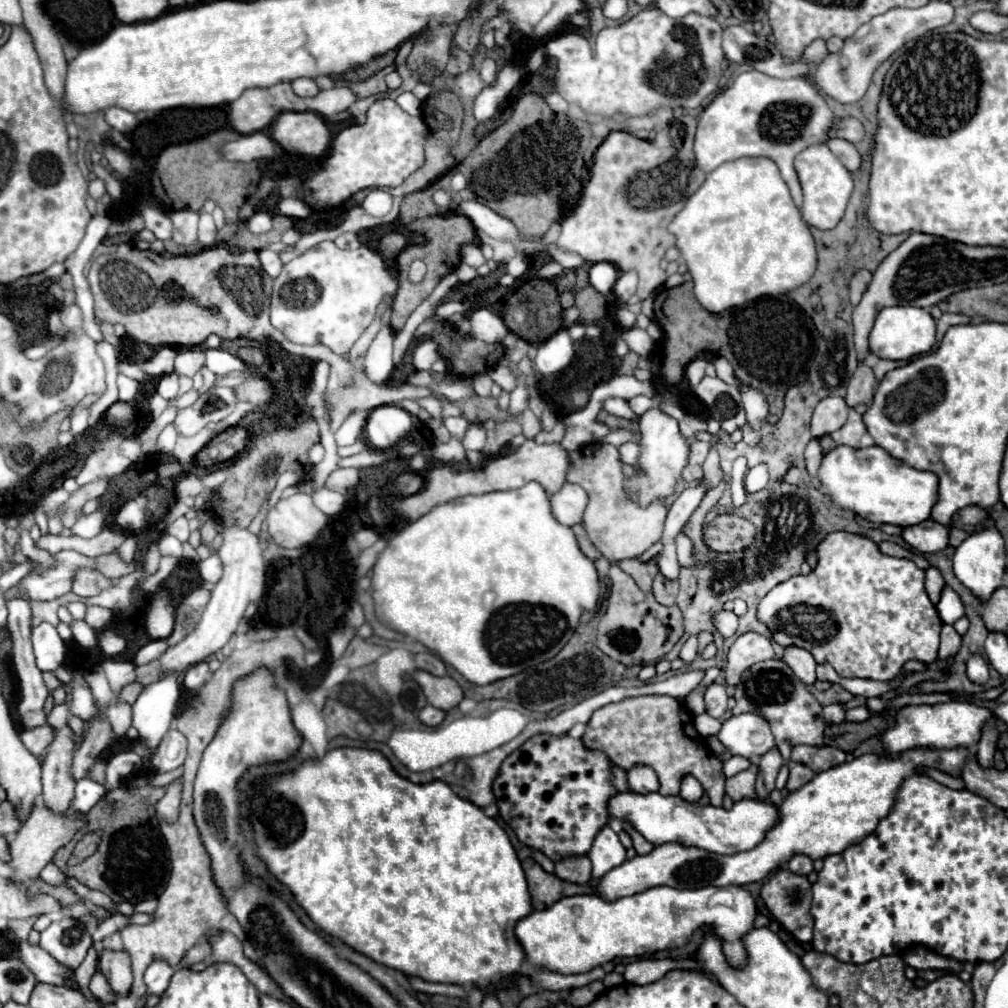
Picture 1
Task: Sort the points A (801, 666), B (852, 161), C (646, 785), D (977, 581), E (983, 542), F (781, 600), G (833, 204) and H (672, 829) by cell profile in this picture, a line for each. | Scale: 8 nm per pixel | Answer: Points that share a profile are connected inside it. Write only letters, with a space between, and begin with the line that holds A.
A
B
C
D E
F
G
H

